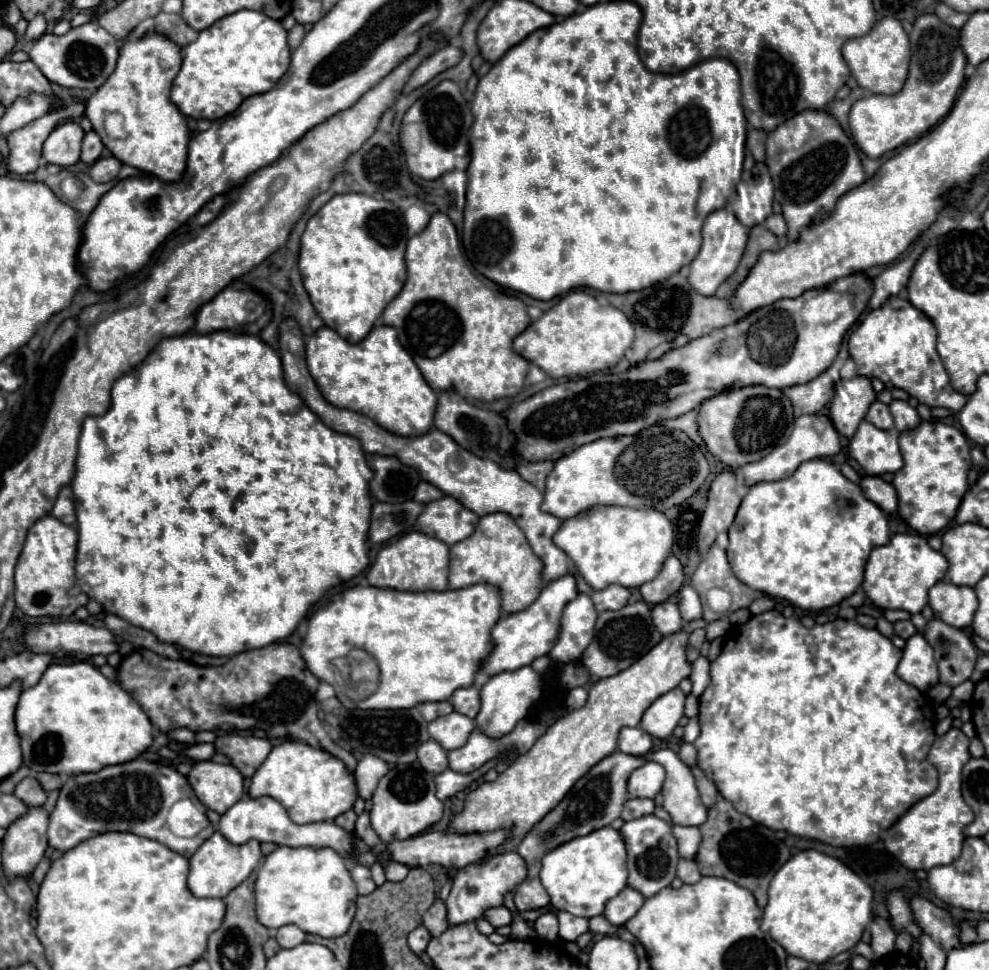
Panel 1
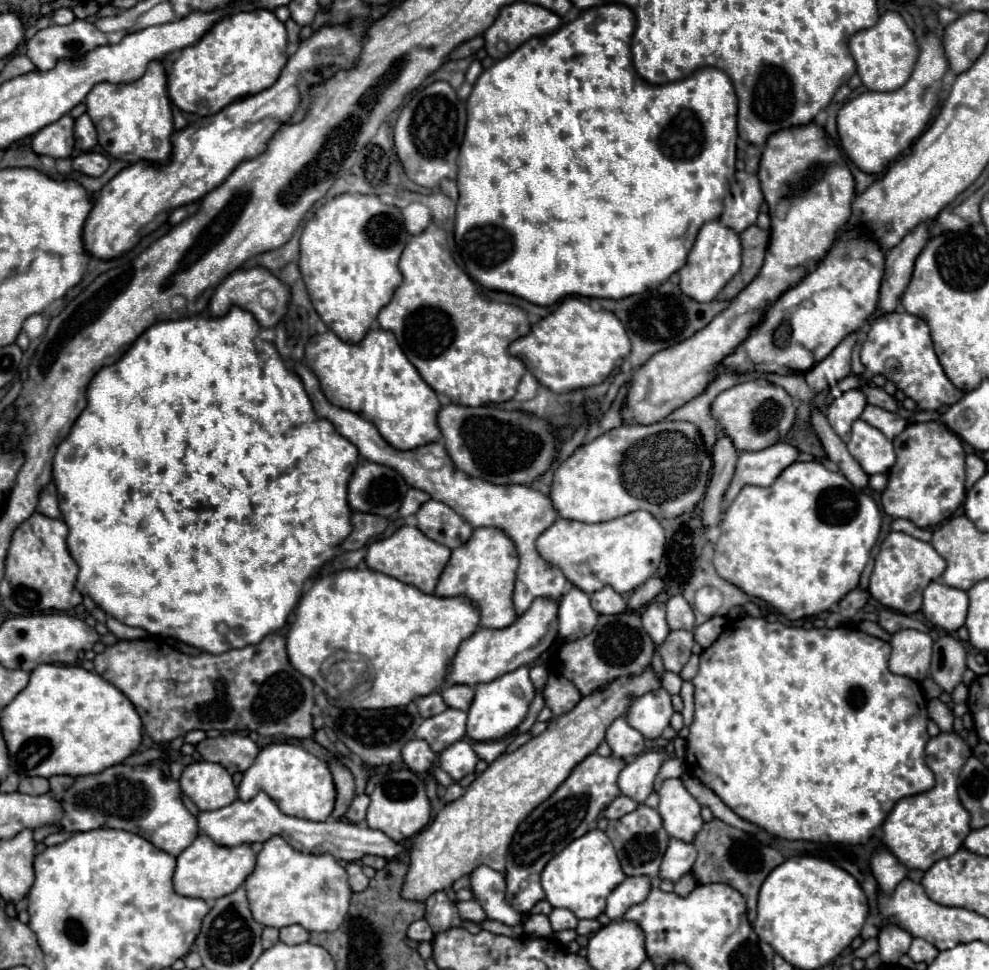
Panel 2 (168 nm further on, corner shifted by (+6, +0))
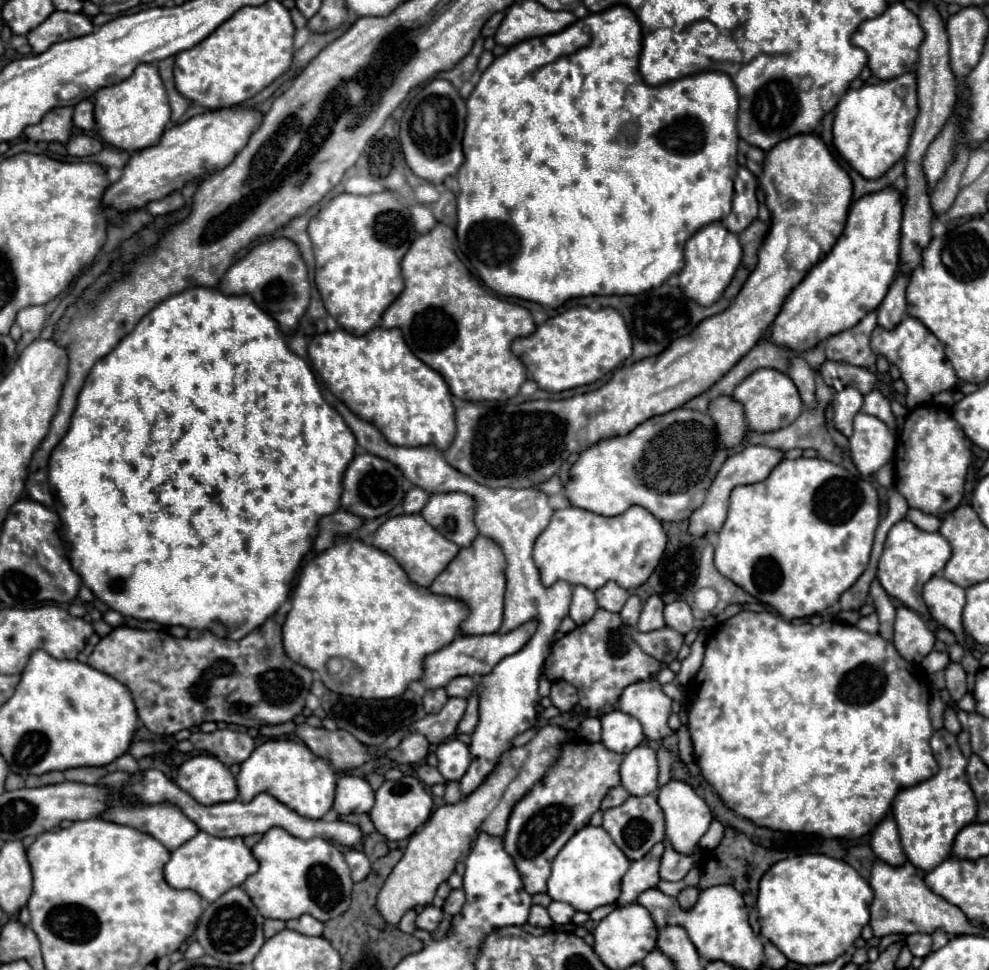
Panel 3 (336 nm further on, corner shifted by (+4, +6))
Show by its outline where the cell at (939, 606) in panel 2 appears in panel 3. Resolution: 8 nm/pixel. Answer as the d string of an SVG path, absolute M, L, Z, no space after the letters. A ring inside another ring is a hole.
M934 575L922 589L922 599L930 609L930 615L950 629L958 641L964 639L964 629L960 625L962 609L964 609L964 589L944 579L942 575Z

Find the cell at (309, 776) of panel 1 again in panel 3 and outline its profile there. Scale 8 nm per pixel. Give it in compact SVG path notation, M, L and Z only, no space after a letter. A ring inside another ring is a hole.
M272 739L262 743L240 765L240 773L236 775L238 785L242 781L242 789L238 789L240 801L252 801L258 793L270 793L306 819L322 819L332 807L336 779L336 773L326 761L320 761L320 757L316 757L304 743L292 739Z

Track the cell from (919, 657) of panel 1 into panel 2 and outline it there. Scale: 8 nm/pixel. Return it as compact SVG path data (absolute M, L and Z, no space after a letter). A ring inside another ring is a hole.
M902 629L890 639L890 671L922 683L928 677L932 637L916 629Z

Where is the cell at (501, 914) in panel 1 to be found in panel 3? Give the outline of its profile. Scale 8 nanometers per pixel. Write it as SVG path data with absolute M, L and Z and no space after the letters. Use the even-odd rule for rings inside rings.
M454 889L454 891L450 891L450 895L446 897L444 913L456 915L456 913L460 913L462 905L464 905L464 891L462 891L462 889Z

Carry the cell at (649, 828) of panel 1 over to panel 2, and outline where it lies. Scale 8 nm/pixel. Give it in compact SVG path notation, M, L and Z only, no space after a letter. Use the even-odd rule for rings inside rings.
M638 805L638 811L632 811L630 815L624 815L622 819L608 821L606 835L614 843L618 859L622 863L622 871L628 877L640 877L640 875L646 875L650 879L658 877L660 863L666 853L670 837L666 833L666 829L662 827L662 819L656 809L650 809L646 805Z

